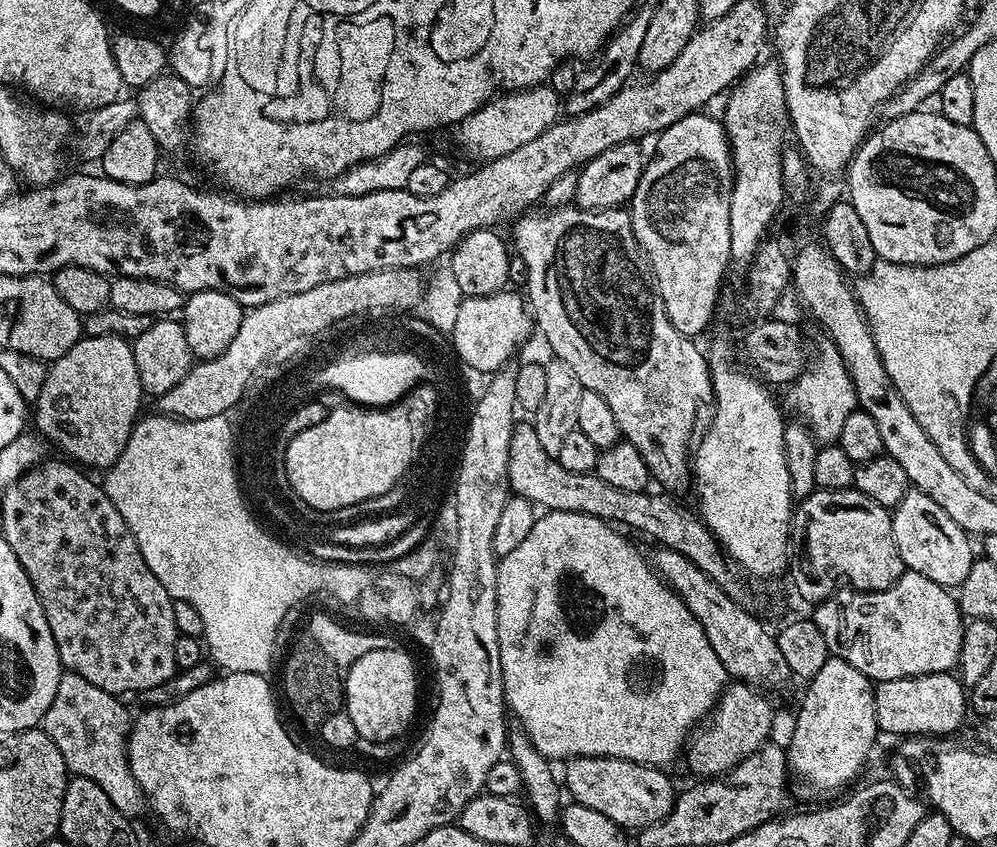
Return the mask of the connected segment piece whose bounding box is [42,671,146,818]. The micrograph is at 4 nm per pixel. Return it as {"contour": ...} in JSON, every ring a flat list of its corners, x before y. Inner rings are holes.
{"contour":[[65,671,58,682,54,702,46,710,42,730,58,746,62,762,66,762,72,776,90,778,106,790,106,798,118,806,124,816,137,818,145,815,146,801,128,761,128,734,132,730,132,720,124,709,119,695,86,682,78,674]]}

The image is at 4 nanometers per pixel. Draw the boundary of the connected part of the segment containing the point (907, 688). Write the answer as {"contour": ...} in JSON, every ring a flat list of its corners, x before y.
{"contour":[[935,672,925,676,910,678,894,678,882,680,874,688,874,710,876,726,881,733,889,732,895,738,911,738,913,736,930,736,948,738,964,724,964,715,970,712,970,696,965,685,952,672]]}

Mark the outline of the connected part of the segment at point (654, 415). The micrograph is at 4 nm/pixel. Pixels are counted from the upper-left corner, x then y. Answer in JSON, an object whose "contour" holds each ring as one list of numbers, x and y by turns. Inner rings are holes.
{"contour":[[569,206,565,208,553,208,551,210,541,210,542,212,533,211,531,214,524,214,515,221,516,224,516,248,520,251,520,260,524,263,524,268,528,271,528,292,526,291,526,300,530,305,530,311,534,317,535,327,538,332,544,335,544,340,546,343,552,347,551,355,555,359,566,362,566,366,570,366,570,370,574,370,574,374,578,378,578,382,587,391,593,392,594,394,602,394,602,398,606,398,606,403,610,405,610,410,614,410,614,418,618,418,618,426,620,427,621,437,627,443,634,446,634,450,638,450,638,454,642,454,642,458,646,462,648,467,648,475,653,481,656,480,661,484,663,491,668,494,676,494,672,492,684,492,690,488,690,445,693,443,694,436,692,438,692,431,696,428,696,415,700,412,700,407,704,403,709,403,712,400,712,371,708,369,708,356,705,353,700,353,700,348,696,345,697,341,690,336,683,336,678,330,674,330,674,326,670,322,670,318,666,314,664,309,664,303,660,297,660,293,656,291,656,285,654,283,654,277,648,266,648,259,644,256,644,251,640,248,640,243,634,238,634,230,632,229,632,218,631,215,623,207,607,208,604,211,592,211,590,209,580,209,575,206]]}

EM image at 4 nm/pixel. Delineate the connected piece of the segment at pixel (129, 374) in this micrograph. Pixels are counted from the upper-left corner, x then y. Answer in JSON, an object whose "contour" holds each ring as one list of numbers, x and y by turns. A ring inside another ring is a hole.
{"contour":[[84,336,62,358,51,361,42,394,34,402,35,431,49,445,57,444,69,461,88,470,107,470,126,450,132,426,141,415,140,396,131,343,123,336]]}

